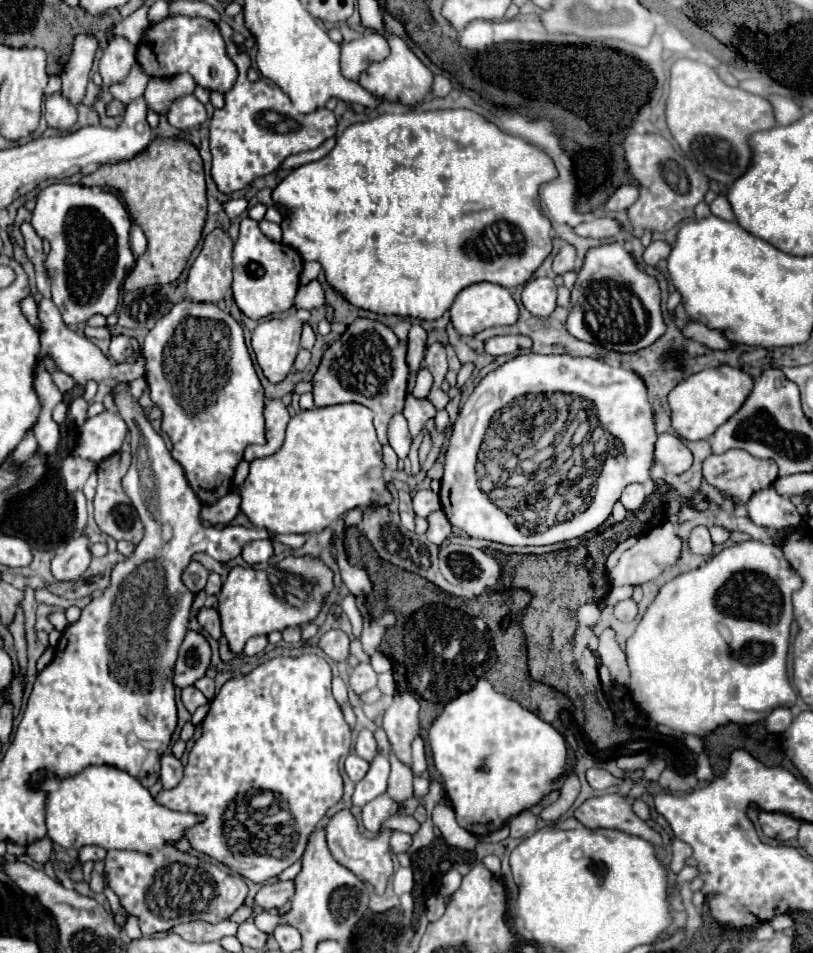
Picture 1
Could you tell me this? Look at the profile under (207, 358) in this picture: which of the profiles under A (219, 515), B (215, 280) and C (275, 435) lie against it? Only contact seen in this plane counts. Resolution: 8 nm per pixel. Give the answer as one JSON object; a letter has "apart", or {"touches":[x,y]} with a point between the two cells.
{"A":{"touches":[218,499]},"B":{"touches":[200,301]},"C":{"touches":[264,431]}}

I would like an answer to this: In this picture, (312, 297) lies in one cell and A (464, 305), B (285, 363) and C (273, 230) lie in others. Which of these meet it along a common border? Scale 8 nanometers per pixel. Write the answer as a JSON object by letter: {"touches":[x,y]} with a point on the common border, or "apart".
{"A":"apart","B":{"touches":[305,309]},"C":"apart"}

